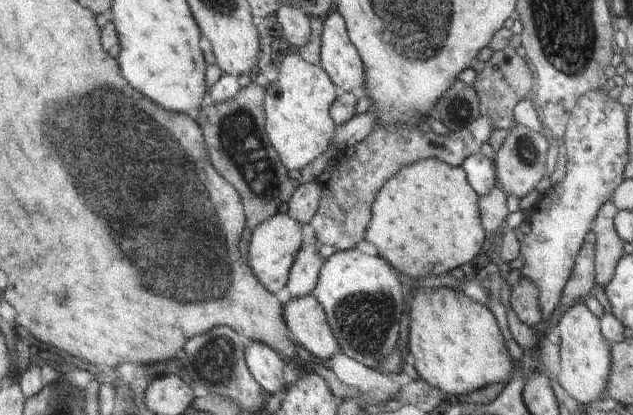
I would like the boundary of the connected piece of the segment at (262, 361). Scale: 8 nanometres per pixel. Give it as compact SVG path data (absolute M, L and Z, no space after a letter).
M246 340L244 349L246 366L252 378L266 392L285 390L284 360L270 345L260 341Z

